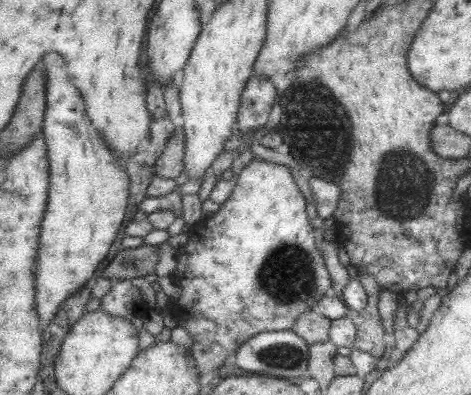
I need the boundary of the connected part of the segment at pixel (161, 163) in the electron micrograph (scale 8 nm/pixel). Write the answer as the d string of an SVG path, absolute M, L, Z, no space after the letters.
M183 126L175 127L175 134L167 143L164 153L158 158L157 175L164 179L176 179L184 170L185 132Z

